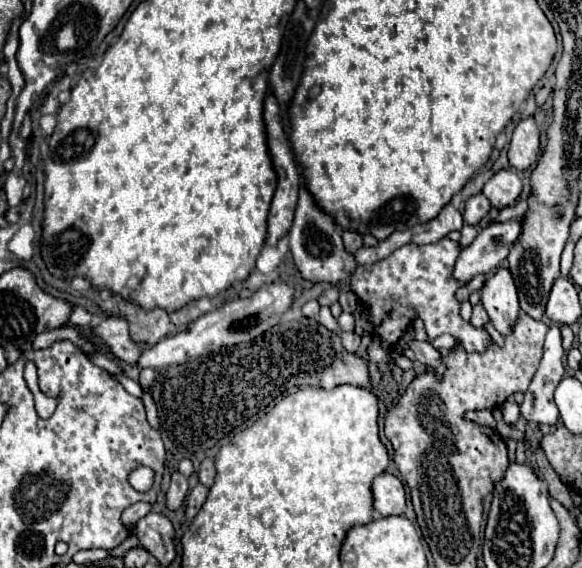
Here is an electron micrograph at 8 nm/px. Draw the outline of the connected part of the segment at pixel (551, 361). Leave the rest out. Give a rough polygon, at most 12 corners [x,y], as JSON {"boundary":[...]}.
{"boundary":[[560,327],[546,335],[544,357],[520,415],[554,425],[554,387],[564,377]]}

